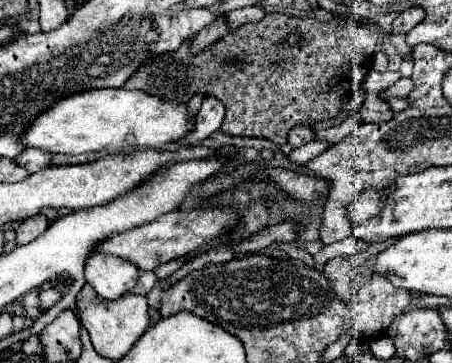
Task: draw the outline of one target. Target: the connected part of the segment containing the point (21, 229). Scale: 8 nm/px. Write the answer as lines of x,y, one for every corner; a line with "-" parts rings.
44,215
28,217
26,221
22,221
16,227
16,243
18,245
24,245
24,243
34,241
38,235
42,235
46,231
46,227
48,227
48,219

